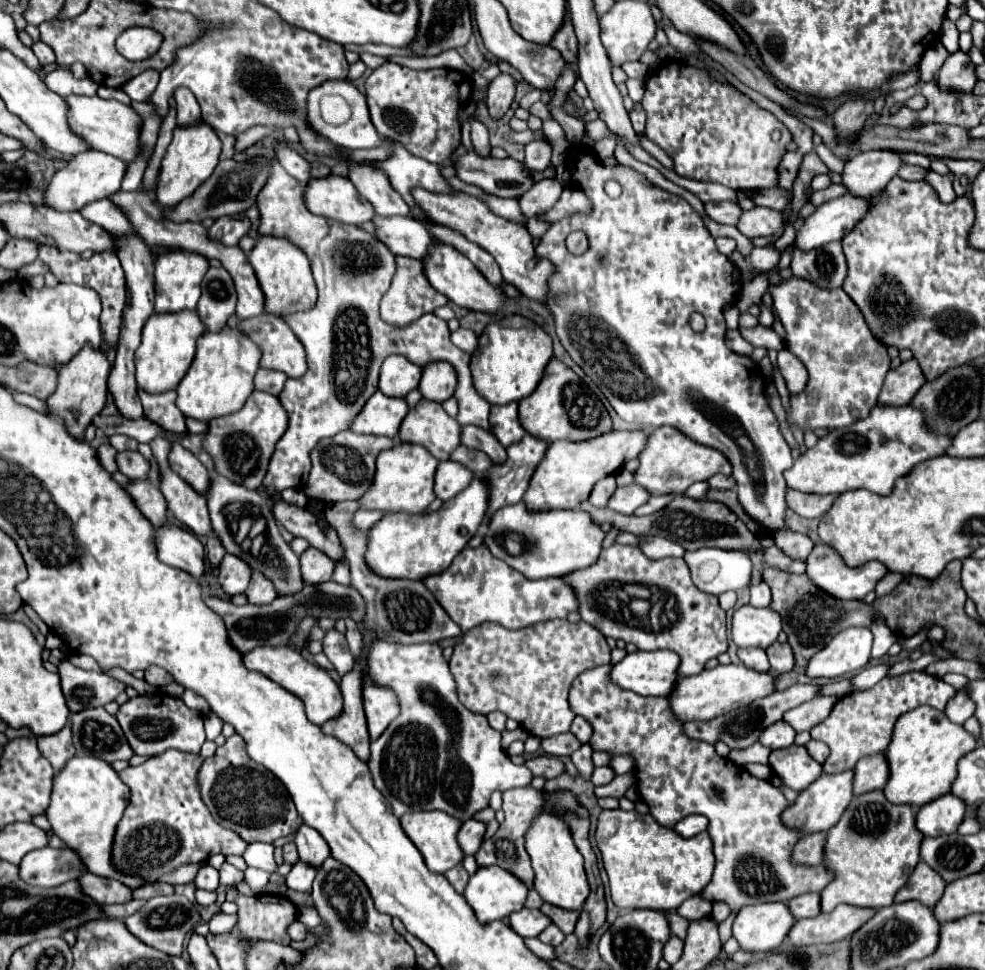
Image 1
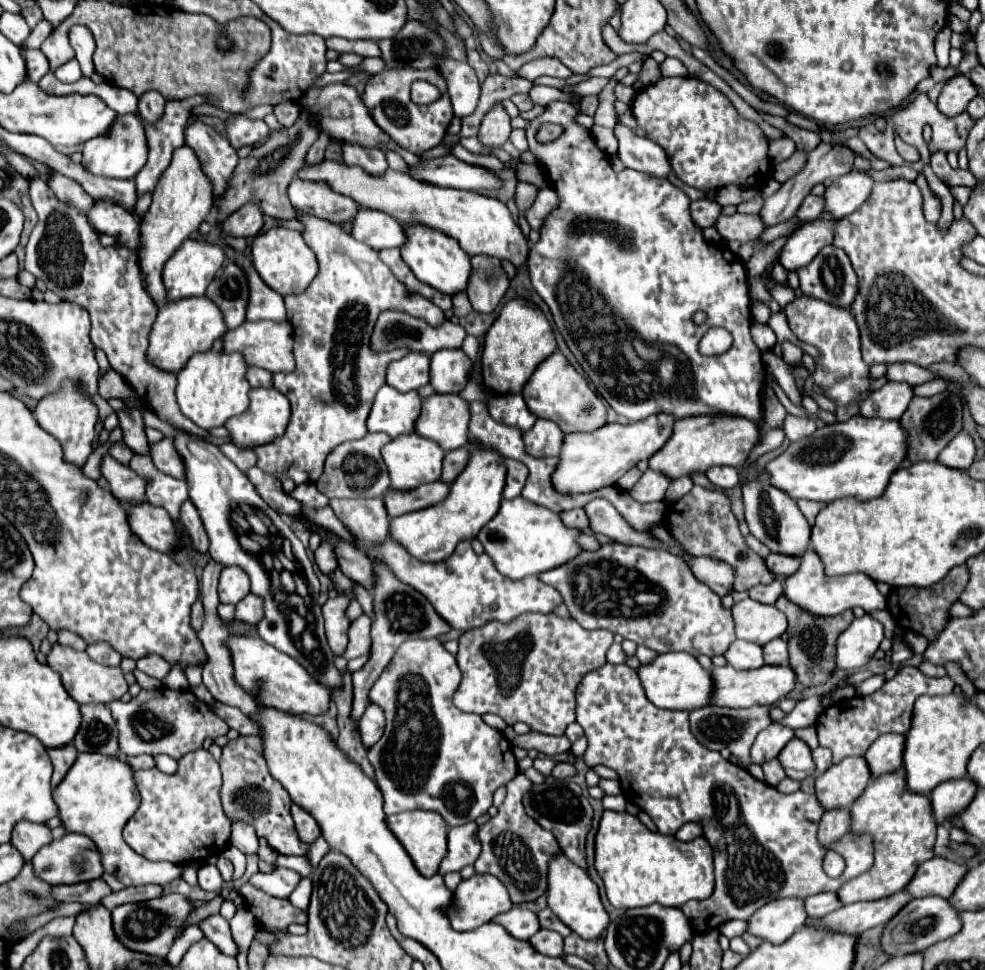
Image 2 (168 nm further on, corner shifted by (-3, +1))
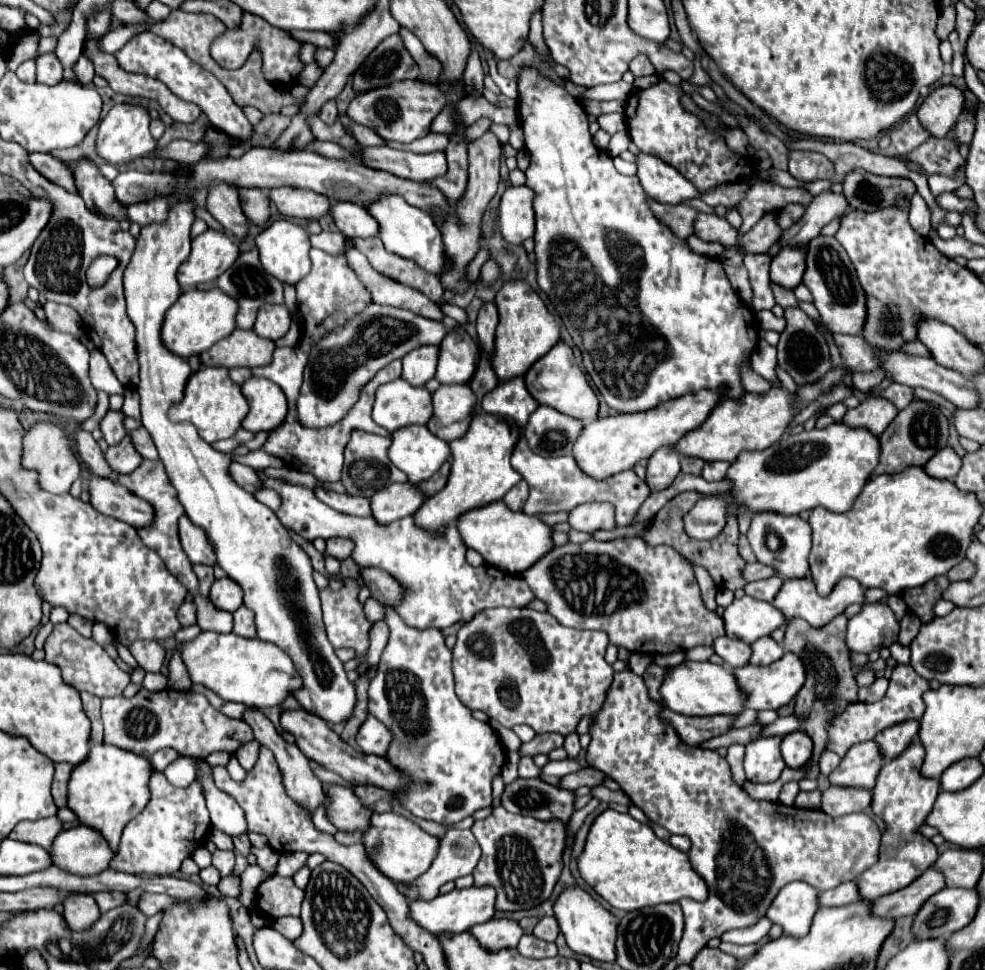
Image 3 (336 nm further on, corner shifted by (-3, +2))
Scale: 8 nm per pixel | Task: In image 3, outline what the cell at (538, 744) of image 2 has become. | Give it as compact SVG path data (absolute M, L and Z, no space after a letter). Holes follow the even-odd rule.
M545 733L545 735L535 735L535 739L531 739L529 743L523 743L521 749L517 751L519 757L531 757L535 753L549 753L557 747L563 745L563 737L557 733Z

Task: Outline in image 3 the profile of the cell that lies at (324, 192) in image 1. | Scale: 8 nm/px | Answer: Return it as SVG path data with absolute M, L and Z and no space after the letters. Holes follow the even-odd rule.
M277 187L271 191L269 199L283 215L297 219L321 219L329 215L331 209L329 197L321 197L321 193L309 193L305 189Z

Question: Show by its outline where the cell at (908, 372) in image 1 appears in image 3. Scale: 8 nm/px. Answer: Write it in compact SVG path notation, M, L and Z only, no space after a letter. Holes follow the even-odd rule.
M869 397L859 403L859 407L849 409L843 423L849 427L867 427L871 433L881 435L889 421L897 417L897 407L885 397Z

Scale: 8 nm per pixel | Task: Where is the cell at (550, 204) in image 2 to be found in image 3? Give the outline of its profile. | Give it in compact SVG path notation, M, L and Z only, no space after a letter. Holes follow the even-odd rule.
M527 185L509 187L499 205L499 227L503 237L519 245L535 233L535 213L533 213L533 189Z

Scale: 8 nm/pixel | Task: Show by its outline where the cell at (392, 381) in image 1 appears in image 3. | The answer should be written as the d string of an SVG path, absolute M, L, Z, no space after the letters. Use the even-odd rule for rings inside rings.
M423 345L403 357L401 377L411 385L425 385L429 379L433 379L435 367L437 367L437 347Z

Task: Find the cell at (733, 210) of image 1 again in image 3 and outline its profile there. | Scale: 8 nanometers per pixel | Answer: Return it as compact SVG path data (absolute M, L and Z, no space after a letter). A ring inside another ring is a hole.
M653 203L651 207L653 207L653 213L657 213L657 217L661 217L661 221L665 225L669 225L673 233L677 233L677 237L685 237L687 239L693 233L695 217L699 215L697 209L691 209L685 203L681 203L681 205Z

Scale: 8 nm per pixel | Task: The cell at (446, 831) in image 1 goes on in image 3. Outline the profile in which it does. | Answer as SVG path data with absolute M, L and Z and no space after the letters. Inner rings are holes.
M393 811L373 813L371 827L363 835L363 843L369 853L369 859L373 863L377 863L377 867L389 879L393 879L397 883L401 883L401 881L413 883L413 879L421 877L429 869L433 859L437 857L437 849L439 849L439 837L425 833L417 823L413 823L411 819L407 819L403 815L397 815ZM373 845L375 845L375 849L373 849Z

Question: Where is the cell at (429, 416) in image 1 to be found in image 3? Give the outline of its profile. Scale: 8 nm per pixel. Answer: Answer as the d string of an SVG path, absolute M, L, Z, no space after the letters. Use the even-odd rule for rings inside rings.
M441 385L433 393L433 417L427 429L451 443L463 437L473 419L475 395L469 385Z

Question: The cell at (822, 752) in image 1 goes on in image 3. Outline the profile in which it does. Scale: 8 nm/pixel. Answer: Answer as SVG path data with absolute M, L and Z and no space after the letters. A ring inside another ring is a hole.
M823 751L819 757L819 769L823 775L829 775L839 763L841 763L841 757L833 751Z

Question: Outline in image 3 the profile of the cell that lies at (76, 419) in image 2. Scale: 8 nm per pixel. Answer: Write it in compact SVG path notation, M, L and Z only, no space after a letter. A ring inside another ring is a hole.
M37 421L25 435L23 445L23 465L29 469L39 471L39 485L49 493L65 493L69 491L71 483L79 477L81 465L71 449L71 437L65 433L65 429L55 421Z

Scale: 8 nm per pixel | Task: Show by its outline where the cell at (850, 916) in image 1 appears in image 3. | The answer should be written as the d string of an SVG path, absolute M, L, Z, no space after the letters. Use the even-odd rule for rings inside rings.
M927 869L921 877L917 877L905 889L883 895L877 901L873 901L871 913L885 919L899 919L905 915L915 915L919 907L943 887L945 887L943 875L935 869Z

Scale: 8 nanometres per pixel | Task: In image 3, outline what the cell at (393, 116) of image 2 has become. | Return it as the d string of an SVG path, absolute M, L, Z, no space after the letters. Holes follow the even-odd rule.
M405 79L381 89L369 89L365 93L359 93L351 101L347 115L361 125L373 127L387 141L411 143L431 133L431 123L445 105L447 99L439 87L425 83L421 79Z

